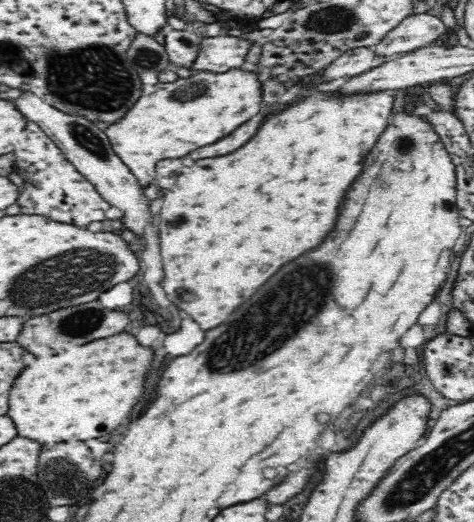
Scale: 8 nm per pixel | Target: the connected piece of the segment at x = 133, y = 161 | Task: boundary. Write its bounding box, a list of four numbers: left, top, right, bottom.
[105,68,266,188]

